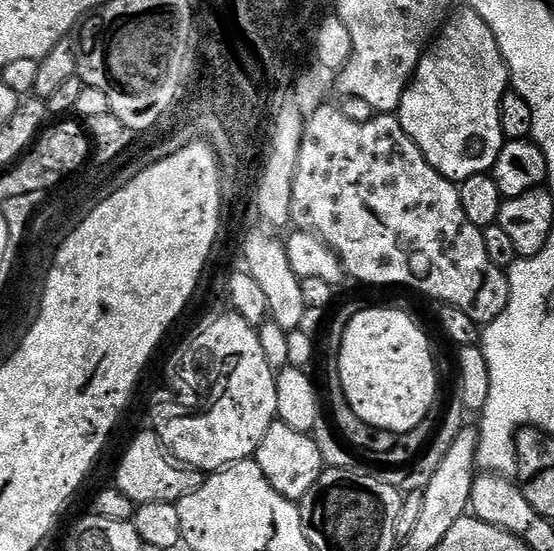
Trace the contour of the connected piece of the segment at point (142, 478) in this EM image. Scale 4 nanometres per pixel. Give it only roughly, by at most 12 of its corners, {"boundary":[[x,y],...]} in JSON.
{"boundary":[[151,429],[124,450],[115,489],[179,502],[205,471],[175,461]]}

